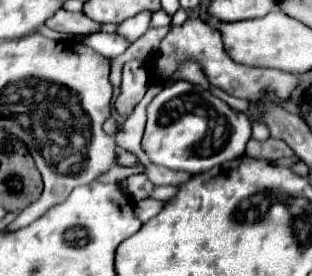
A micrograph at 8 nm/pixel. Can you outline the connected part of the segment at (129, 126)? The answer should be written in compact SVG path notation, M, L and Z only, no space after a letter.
M153 82L153 84L149 86L143 99L135 107L133 114L128 116L124 124L122 124L122 126L116 130L116 134L114 134L114 140L116 140L116 144L118 144L120 148L126 148L126 150L134 152L134 154L140 158L140 162L146 162L146 164L150 164L150 162L144 158L144 152L142 152L142 130L144 130L146 124L147 106L163 88L159 83L160 82Z

